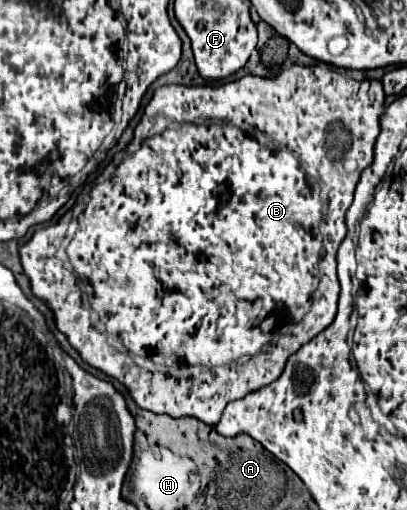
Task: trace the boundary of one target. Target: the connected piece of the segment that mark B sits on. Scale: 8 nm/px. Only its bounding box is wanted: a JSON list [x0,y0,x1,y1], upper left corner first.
[19,66,385,426]

